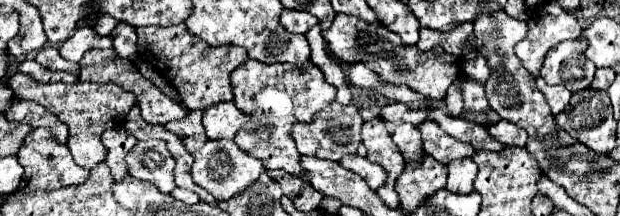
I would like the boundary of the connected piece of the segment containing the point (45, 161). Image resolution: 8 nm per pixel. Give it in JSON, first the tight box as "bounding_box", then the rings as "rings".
{"bounding_box":[17,129,89,191],"rings":[[[33,129],[33,131],[25,137],[25,141],[23,141],[17,157],[19,157],[19,163],[21,163],[23,169],[25,169],[23,181],[21,181],[21,187],[19,187],[19,189],[23,189],[23,191],[59,189],[59,187],[65,187],[65,185],[79,185],[79,183],[83,183],[83,181],[89,177],[89,171],[83,169],[83,167],[79,167],[79,165],[73,161],[67,145],[59,145],[59,143],[47,133],[47,129]]]}

